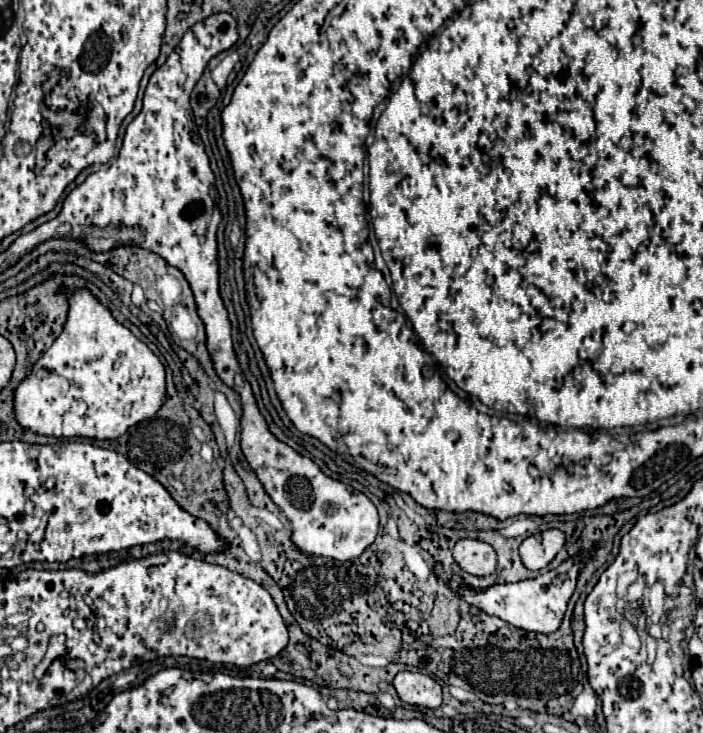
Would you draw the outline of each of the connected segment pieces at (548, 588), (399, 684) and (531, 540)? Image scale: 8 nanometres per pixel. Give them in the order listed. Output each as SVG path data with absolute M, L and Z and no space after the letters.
M582 551L582 553L566 559L560 567L556 567L544 575L538 575L536 579L508 583L508 585L494 585L486 591L472 591L472 589L458 587L458 593L470 605L484 609L488 615L500 617L502 621L506 621L518 629L534 631L534 633L554 633L562 625L568 601L570 601L572 593L576 591L578 575L590 557L592 557L592 551Z
M402 671L394 679L394 687L398 691L398 697L410 705L428 709L438 709L442 705L442 689L426 673Z
M550 529L546 535L532 535L522 541L520 557L522 563L530 571L540 571L548 567L548 563L556 557L556 553L564 547L564 533L558 529Z

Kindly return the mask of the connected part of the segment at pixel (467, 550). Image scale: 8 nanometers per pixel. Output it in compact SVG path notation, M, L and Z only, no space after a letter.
M462 539L454 547L454 561L470 575L486 577L496 571L496 551L482 541Z

